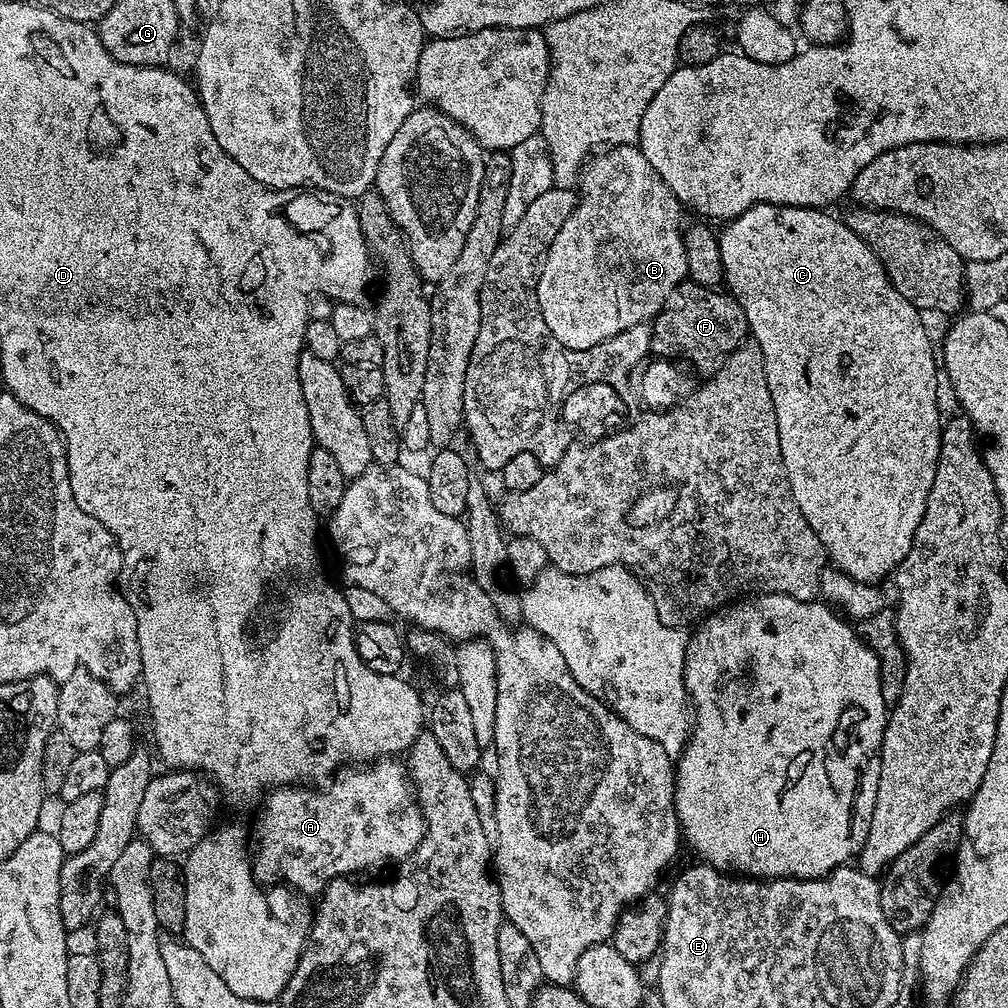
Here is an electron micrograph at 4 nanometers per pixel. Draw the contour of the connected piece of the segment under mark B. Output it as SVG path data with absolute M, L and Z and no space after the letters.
M617 144L593 155L585 163L578 177L576 208L570 214L570 218L566 218L566 222L562 222L562 226L546 254L546 262L542 266L536 283L538 306L542 310L542 318L546 318L546 326L550 330L550 334L554 334L554 338L558 338L558 342L562 342L562 346L566 346L570 350L590 350L594 346L622 334L623 331L630 330L632 326L651 321L657 314L664 311L666 305L673 299L674 293L681 284L685 283L688 275L684 228L682 227L685 223L684 215L686 212L680 199L672 193L670 186L666 186L666 182L662 182L662 178L658 178L658 170L654 170L654 166L650 166L650 162L646 162L646 158L636 144Z

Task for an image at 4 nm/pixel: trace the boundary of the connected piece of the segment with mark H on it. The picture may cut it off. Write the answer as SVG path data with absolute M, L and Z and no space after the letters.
M756 594L743 602L733 602L699 621L698 627L688 636L688 649L686 650L686 662L684 663L684 681L686 682L690 707L694 713L694 727L691 736L688 738L688 744L684 747L684 752L678 757L678 761L674 766L676 774L674 820L675 823L680 825L683 843L687 847L689 844L696 851L695 859L716 868L719 872L743 874L748 878L762 880L818 880L836 868L845 867L851 861L848 859L851 856L853 859L864 844L864 839L870 826L870 818L874 814L874 802L878 798L878 778L880 777L880 747L884 737L884 727L888 725L890 711L889 705L885 704L882 698L882 682L880 681L878 658L874 654L874 650L870 650L868 645L860 639L857 629L832 605L823 603L819 599L799 600L782 594L770 594L769 596Z

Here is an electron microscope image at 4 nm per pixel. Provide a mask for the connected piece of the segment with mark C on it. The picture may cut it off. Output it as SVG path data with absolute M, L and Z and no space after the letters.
M756 204L750 210L743 212L742 215L735 216L734 219L727 221L723 225L724 233L721 231L718 239L720 241L720 253L722 254L722 266L724 267L724 284L736 303L742 306L742 310L746 314L751 339L762 350L762 358L766 366L766 382L770 386L770 398L774 402L774 414L778 418L778 438L782 446L782 462L788 472L788 481L790 482L790 490L794 494L794 502L798 502L798 510L802 510L802 518L806 518L806 522L810 522L810 530L814 530L814 534L818 534L827 559L835 567L840 568L846 574L850 574L850 578L861 580L867 584L874 584L883 581L883 576L891 577L895 573L896 567L906 558L906 554L910 554L914 534L918 530L918 522L922 522L922 518L926 514L926 506L930 498L930 486L934 486L934 474L938 470L938 450L940 449L940 429L942 427L940 408L936 405L938 356L937 353L936 356L932 353L932 340L928 337L927 330L924 329L923 318L925 319L925 317L922 315L921 309L915 308L906 298L902 298L902 294L898 294L898 290L894 290L882 262L876 257L874 250L870 250L867 242L858 234L854 234L854 230L850 230L848 223L841 217L839 220L838 217L831 216L830 213L831 211L819 208L799 208L798 206L785 208L782 204Z

